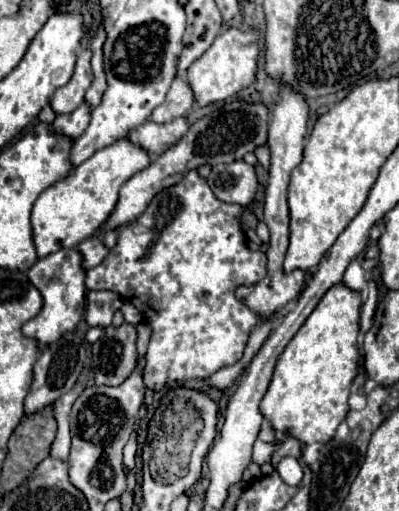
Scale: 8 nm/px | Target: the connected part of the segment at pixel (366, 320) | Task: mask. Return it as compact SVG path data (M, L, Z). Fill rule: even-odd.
M372 280L370 286L368 286L368 296L366 296L366 302L362 306L362 316L360 316L360 330L362 332L368 332L370 326L372 326L376 302L378 302L378 282Z

